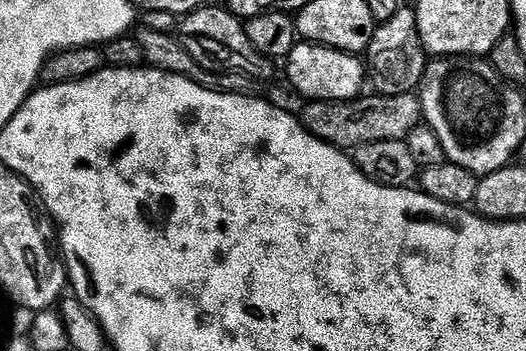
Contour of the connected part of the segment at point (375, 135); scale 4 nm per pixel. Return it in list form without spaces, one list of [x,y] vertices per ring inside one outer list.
[[[399,91],[394,94],[391,97],[383,97],[363,109],[347,103],[336,103],[338,100],[333,97],[315,99],[301,111],[301,115],[310,130],[325,141],[333,142],[338,148],[347,149],[353,143],[379,143],[391,138],[404,138],[420,124],[424,109],[418,94],[411,91]]]

